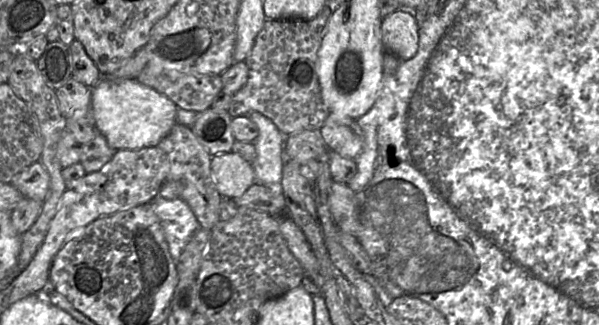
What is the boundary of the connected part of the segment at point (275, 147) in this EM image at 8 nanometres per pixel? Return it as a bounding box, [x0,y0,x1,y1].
[249,112,284,184]

